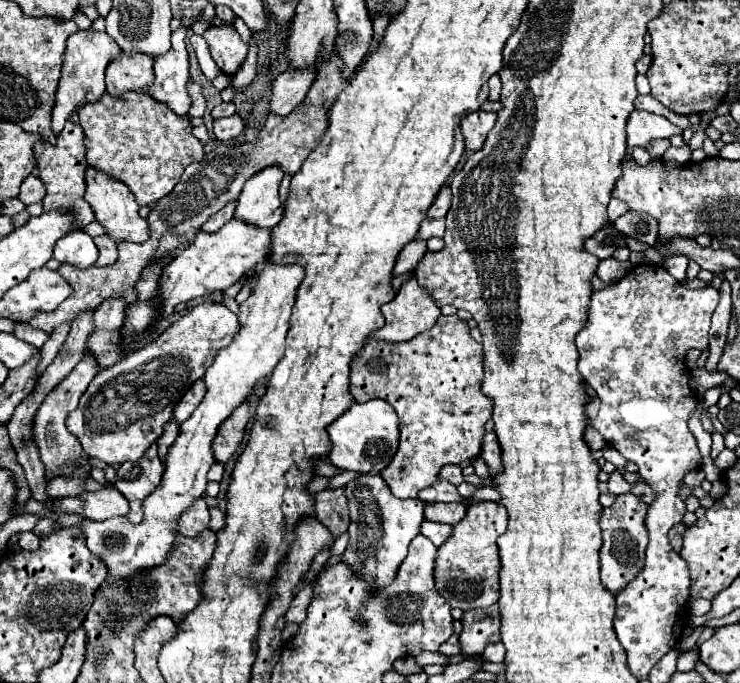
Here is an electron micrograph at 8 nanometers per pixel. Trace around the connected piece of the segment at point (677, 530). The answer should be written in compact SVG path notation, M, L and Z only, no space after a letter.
M679 523L669 531L668 536L670 536L670 544L672 544L672 548L674 548L674 550L680 550L680 548L682 548L682 535L686 528L687 527L684 526L684 524Z

